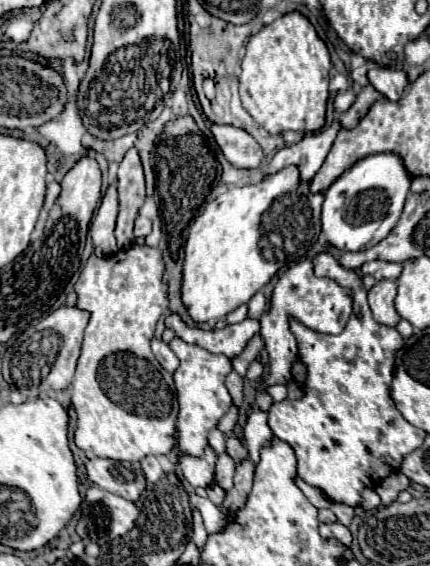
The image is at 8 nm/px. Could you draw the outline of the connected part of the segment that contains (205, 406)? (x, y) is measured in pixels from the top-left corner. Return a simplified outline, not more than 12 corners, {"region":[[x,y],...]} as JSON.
{"region":[[168,344],[174,372],[178,444],[202,456],[208,432],[232,406],[226,356]]}

